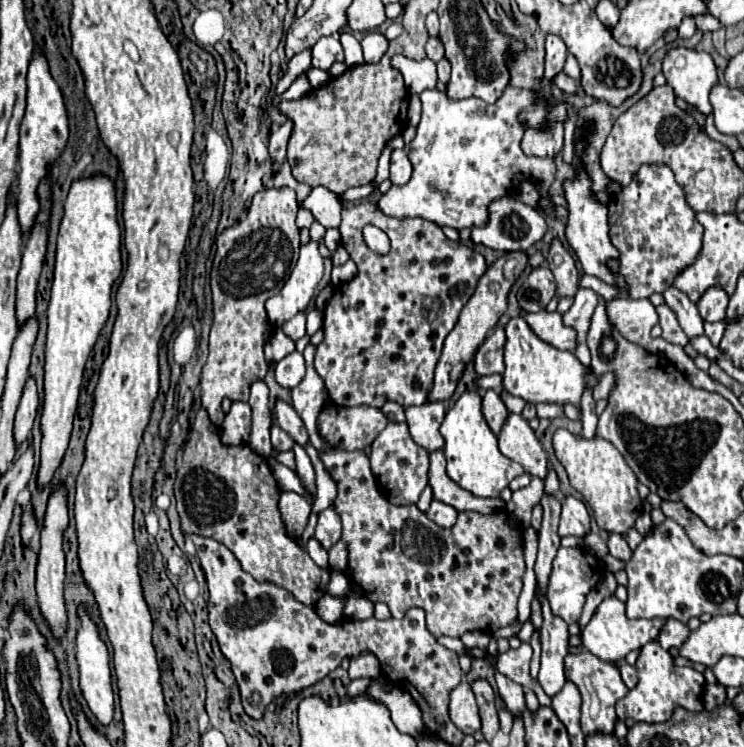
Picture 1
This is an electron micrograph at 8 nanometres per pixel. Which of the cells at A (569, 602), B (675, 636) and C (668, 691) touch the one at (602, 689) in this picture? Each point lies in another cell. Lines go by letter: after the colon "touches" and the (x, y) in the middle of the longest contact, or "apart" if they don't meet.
A: apart
B: apart
C: touches (617, 702)

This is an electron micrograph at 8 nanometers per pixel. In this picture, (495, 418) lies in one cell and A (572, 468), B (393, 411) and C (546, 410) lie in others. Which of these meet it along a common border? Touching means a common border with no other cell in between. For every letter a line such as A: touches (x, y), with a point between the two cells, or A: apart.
A: apart
B: apart
C: apart

